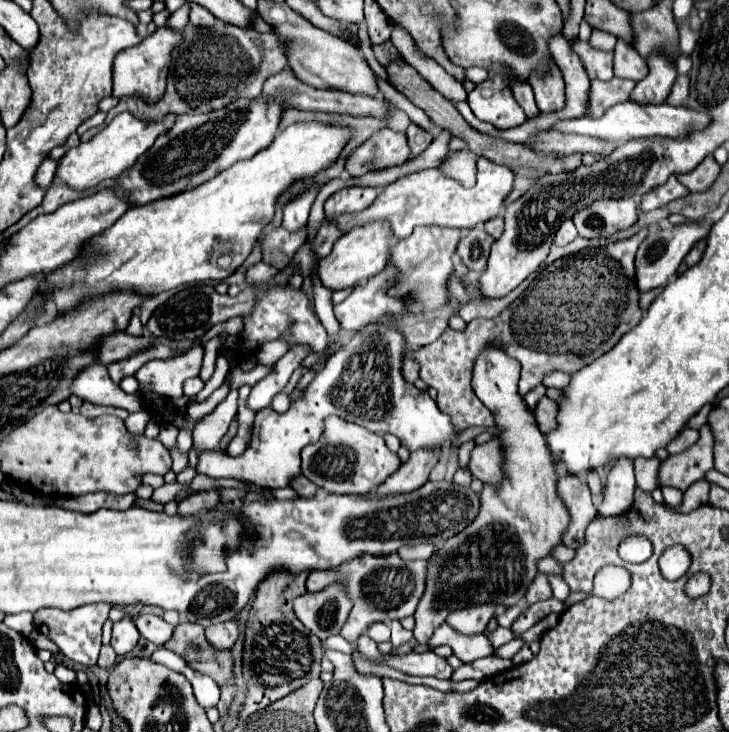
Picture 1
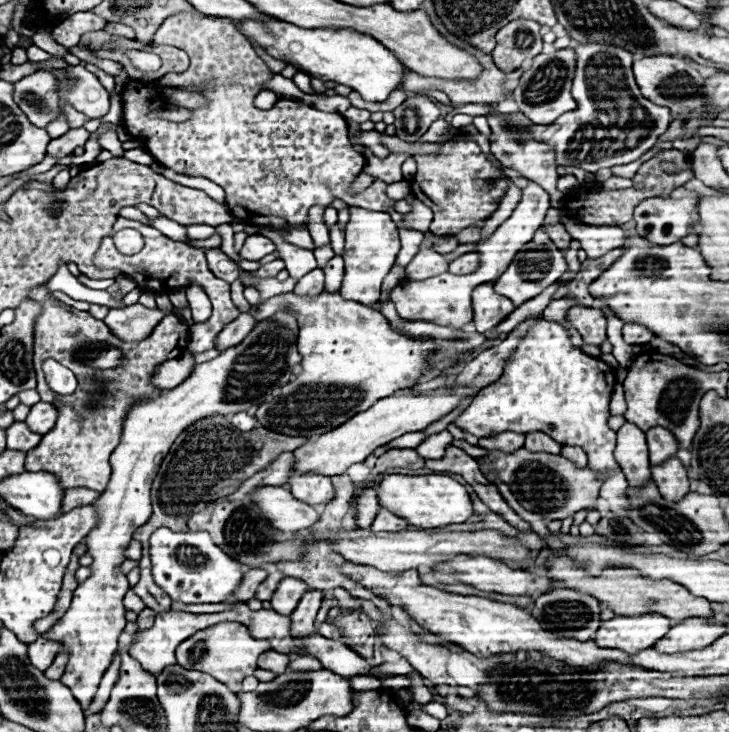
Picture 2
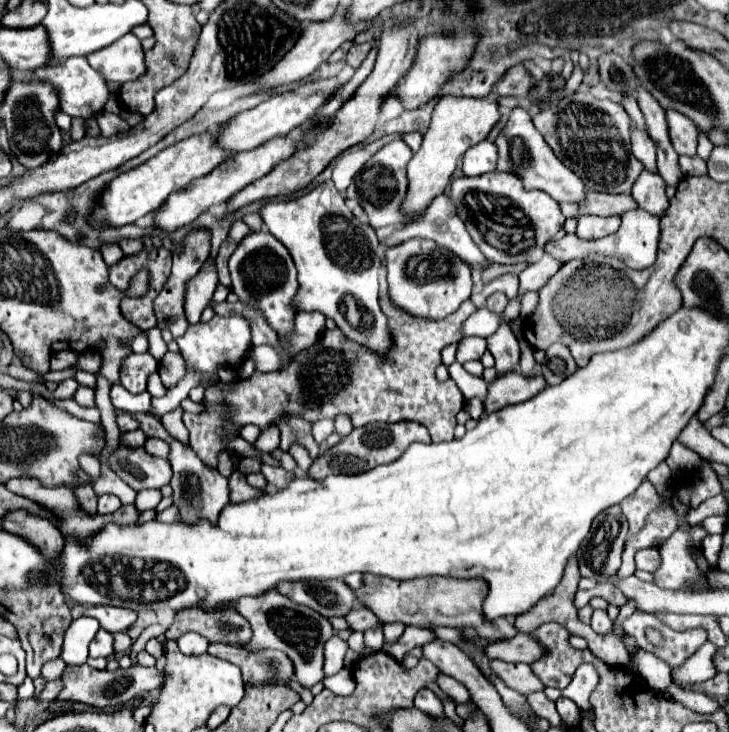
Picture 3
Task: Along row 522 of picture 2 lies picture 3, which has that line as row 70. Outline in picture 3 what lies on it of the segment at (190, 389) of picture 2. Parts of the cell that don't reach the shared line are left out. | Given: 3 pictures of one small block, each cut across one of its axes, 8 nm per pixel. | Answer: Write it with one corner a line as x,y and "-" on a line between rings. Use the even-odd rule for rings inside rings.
122,36
116,44
92,52
86,56
92,68
96,68
108,82
124,84
144,74
144,50
136,36

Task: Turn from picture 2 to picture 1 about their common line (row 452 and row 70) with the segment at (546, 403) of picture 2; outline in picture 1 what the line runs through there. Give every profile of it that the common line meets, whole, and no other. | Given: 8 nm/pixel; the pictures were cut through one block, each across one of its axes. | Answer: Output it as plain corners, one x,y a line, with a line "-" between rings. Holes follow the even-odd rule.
574,40
574,50
582,58
584,68
590,78
598,78
598,80
612,80
614,78
612,52
594,50
588,42
582,42
582,40

